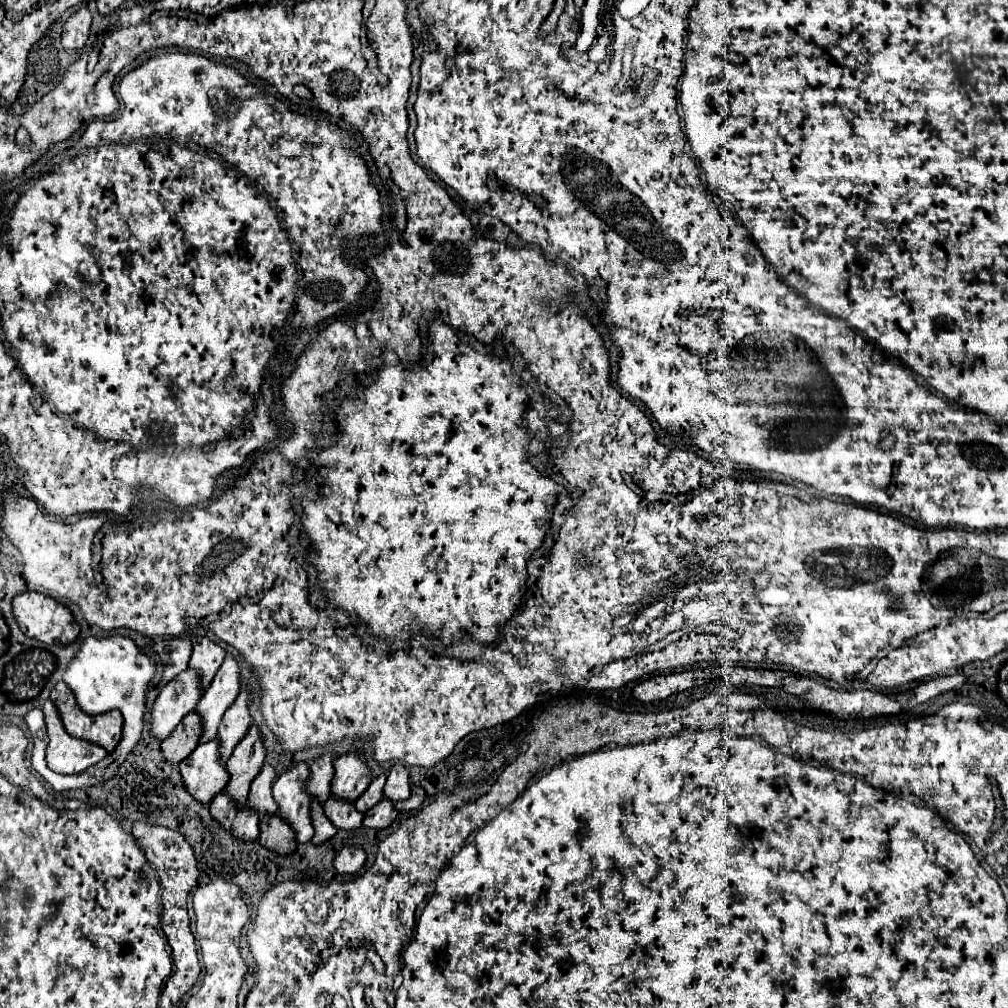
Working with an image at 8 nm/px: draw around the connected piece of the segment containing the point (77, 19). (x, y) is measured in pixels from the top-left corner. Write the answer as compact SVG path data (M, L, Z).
M81 7L63 25L63 35L61 35L63 47L65 49L81 49L87 43L89 31L91 31L91 13L87 7Z

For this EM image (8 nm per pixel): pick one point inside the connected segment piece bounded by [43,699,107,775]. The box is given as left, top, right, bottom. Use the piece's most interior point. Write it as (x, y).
(65, 754)

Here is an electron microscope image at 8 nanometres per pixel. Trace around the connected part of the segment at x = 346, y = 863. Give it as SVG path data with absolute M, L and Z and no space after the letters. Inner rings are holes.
M345 847L337 857L335 857L335 869L341 875L353 875L357 873L365 863L365 851L357 847Z

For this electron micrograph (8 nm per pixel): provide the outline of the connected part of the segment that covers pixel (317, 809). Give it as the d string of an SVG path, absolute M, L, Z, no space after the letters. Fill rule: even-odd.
M317 801L311 803L311 823L315 827L315 835L313 835L315 845L329 841L337 833L337 829L333 827L333 823L327 819L327 815L323 811L323 805L317 803Z

